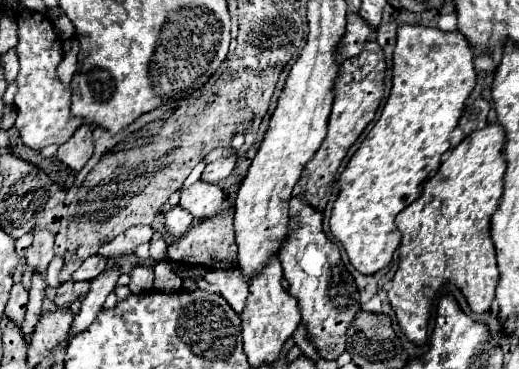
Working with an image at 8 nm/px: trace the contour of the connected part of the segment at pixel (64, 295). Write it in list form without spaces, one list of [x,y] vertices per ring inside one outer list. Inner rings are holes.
[[[69,279],[67,283],[63,283],[63,285],[57,289],[55,305],[59,305],[59,307],[69,307],[73,301],[79,301],[81,297],[85,297],[85,295],[89,293],[89,287],[91,287],[89,281],[73,281],[73,279]]]

